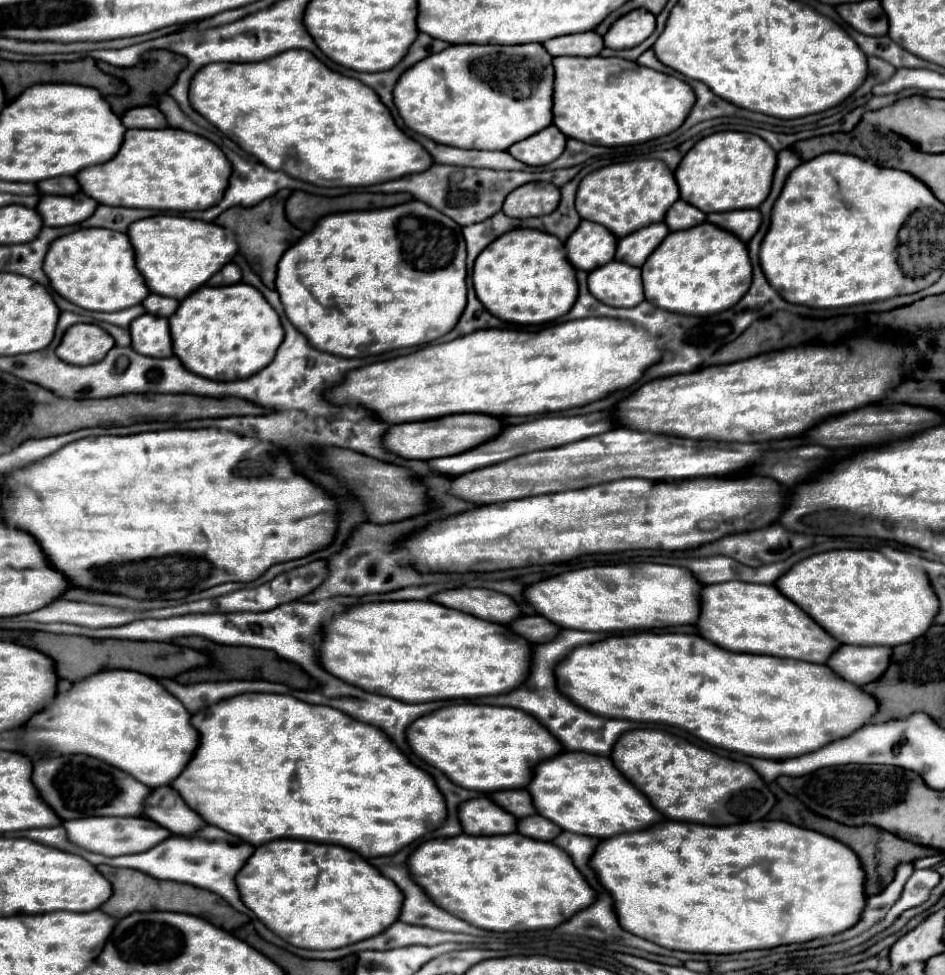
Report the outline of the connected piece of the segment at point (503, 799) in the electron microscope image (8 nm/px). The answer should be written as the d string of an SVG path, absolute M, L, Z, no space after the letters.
M502 790L502 794L490 794L490 798L494 798L494 802L498 802L498 806L502 806L504 810L510 810L510 814L514 814L516 818L536 814L528 790Z

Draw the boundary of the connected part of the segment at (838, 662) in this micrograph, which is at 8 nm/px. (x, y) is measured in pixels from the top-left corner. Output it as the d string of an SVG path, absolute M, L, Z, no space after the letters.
M844 644L834 652L828 666L842 678L856 684L870 684L878 680L890 666L892 648L888 646L852 646Z

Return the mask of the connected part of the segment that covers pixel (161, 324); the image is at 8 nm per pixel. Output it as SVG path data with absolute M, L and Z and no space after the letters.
M142 314L130 324L130 334L132 348L138 354L146 354L152 358L168 358L174 354L168 318Z

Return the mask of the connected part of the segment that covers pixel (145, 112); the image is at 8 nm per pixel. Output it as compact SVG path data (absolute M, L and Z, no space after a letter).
M138 106L122 116L126 128L166 128L166 116L156 106Z

